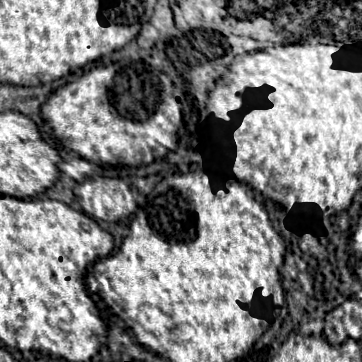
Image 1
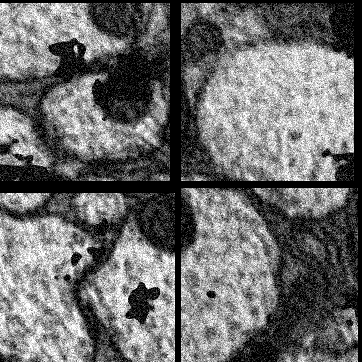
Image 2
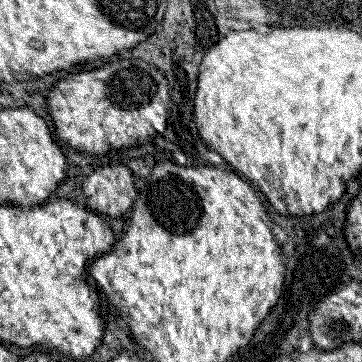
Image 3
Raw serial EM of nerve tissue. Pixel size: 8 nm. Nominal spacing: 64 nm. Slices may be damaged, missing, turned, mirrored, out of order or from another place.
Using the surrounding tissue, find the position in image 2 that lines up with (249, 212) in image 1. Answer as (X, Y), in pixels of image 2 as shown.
(247, 218)

